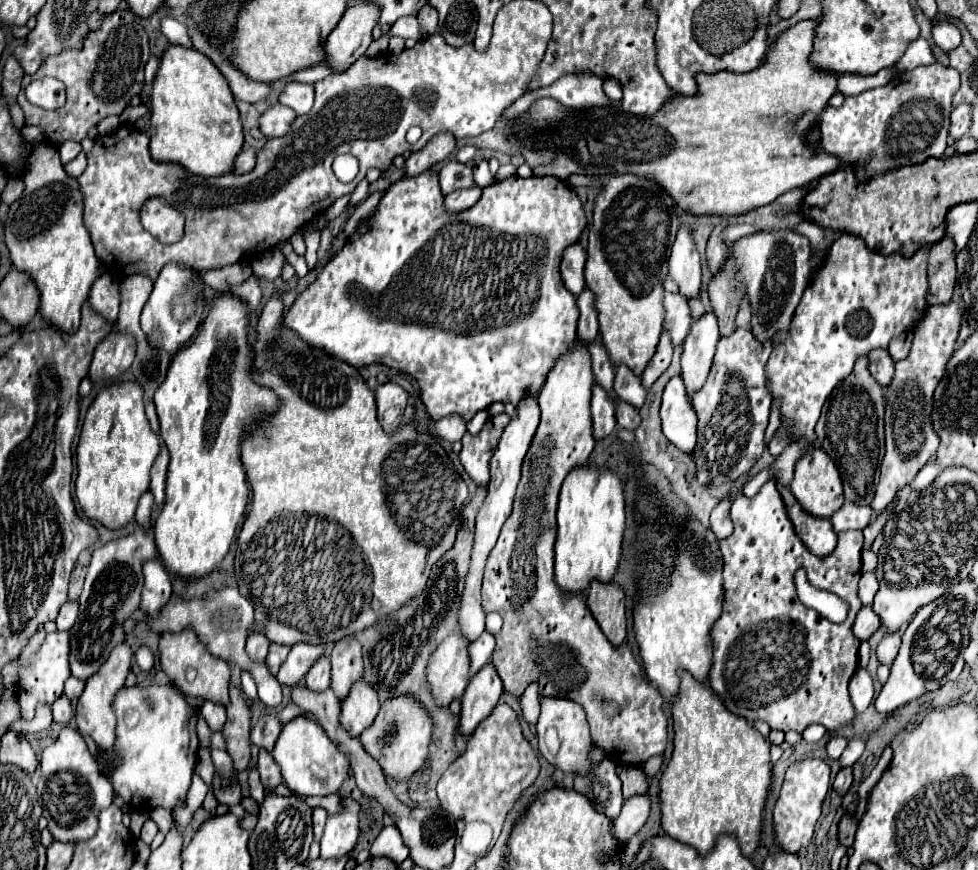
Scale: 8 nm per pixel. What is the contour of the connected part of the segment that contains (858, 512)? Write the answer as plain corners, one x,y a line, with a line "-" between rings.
845,502
833,516
831,516
831,524
835,532
841,530
863,530
869,524
871,518
871,508
869,506
857,506
851,502

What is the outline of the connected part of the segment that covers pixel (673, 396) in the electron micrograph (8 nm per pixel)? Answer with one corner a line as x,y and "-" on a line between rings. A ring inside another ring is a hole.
679,376
671,378
663,392
661,420
665,438
679,450
693,454
697,442
697,416

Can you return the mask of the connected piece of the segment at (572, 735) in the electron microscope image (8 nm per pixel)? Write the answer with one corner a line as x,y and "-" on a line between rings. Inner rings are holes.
543,696
539,698
541,700
541,716
537,720
537,738
539,738
539,752
559,770
563,772
579,772
579,774
585,774
591,764
587,760
587,752
589,748
593,746
591,742
591,736
589,736
589,724
585,720
585,712
583,712
583,706
579,706
577,702
569,702
569,700
563,700
563,698
549,698
549,696
-
549,726
555,726
557,728
557,734
561,738
561,746
557,752
551,752
545,744
545,730

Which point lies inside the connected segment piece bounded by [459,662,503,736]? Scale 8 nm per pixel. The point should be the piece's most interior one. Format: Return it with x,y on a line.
481,696

